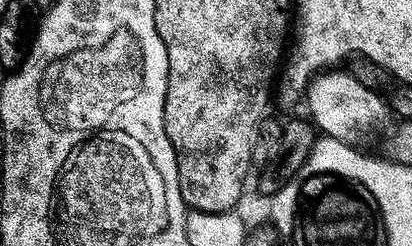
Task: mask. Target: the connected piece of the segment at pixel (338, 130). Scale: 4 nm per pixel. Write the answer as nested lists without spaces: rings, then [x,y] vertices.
[[[328,70],[317,75],[306,89],[308,108],[312,111],[311,123],[315,124],[321,133],[324,132],[332,142],[354,142],[363,132],[376,128],[390,119],[390,109],[387,99],[376,92],[371,92],[360,80],[355,80],[344,70]]]

